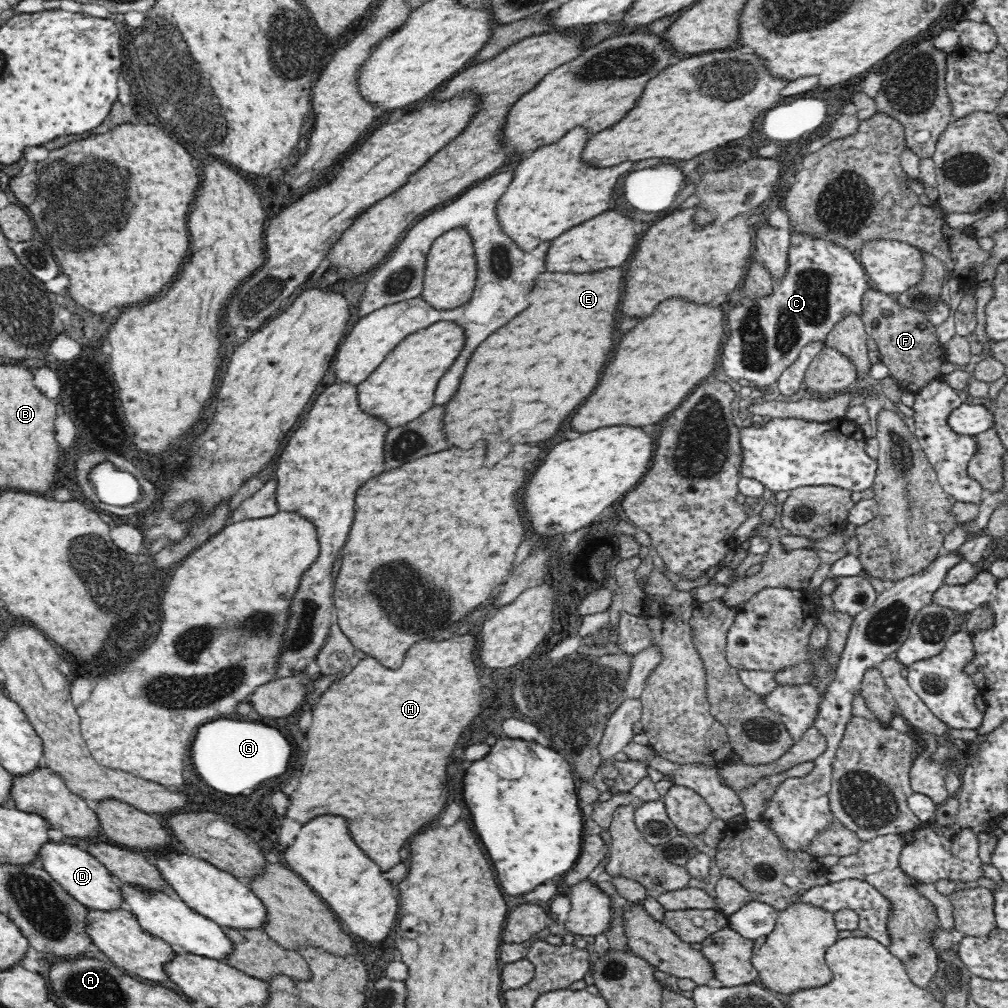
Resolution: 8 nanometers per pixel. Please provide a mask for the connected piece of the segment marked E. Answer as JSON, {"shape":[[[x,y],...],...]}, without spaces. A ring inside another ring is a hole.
{"shape":[[[622,268],[592,274],[540,274],[534,282],[530,298],[526,298],[530,306],[506,326],[490,334],[490,338],[486,338],[486,342],[474,350],[474,358],[470,358],[470,366],[466,366],[466,374],[462,374],[458,394],[454,394],[454,398],[446,404],[442,430],[448,442],[464,448],[482,438],[490,438],[494,432],[502,432],[508,444],[528,444],[528,438],[530,442],[552,438],[564,420],[572,416],[574,408],[578,408],[590,396],[600,380],[602,368],[614,346],[612,332],[616,326],[618,302],[622,298],[622,280]],[[500,414],[504,416],[504,422],[498,428],[496,420]]]}

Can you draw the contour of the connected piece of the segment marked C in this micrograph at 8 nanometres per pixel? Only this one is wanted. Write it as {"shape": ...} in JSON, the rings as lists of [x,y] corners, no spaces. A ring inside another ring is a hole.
{"shape":[[[790,228],[788,268],[772,292],[756,296],[726,314],[726,342],[720,346],[720,364],[731,379],[744,378],[758,387],[774,384],[796,362],[800,350],[814,340],[824,340],[832,326],[849,313],[862,313],[862,294],[872,288],[856,256],[843,246]]]}

